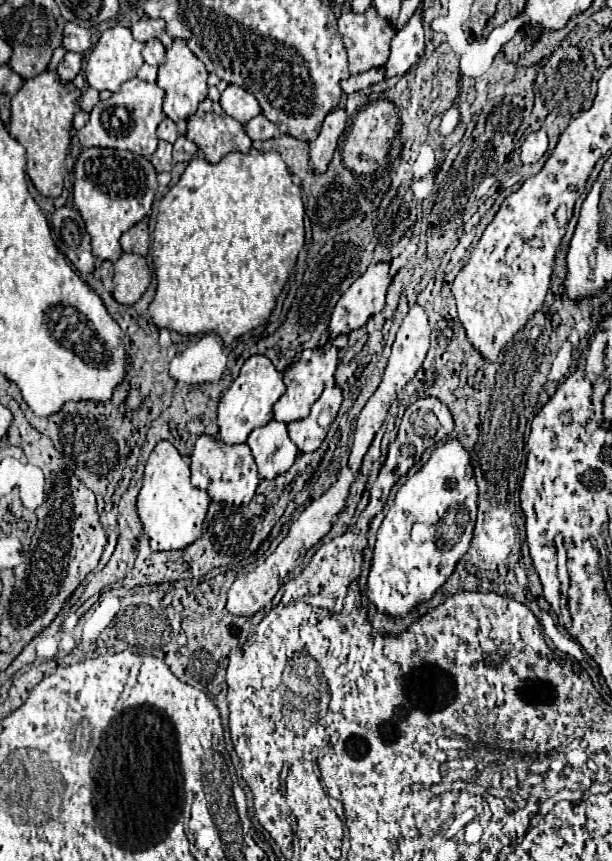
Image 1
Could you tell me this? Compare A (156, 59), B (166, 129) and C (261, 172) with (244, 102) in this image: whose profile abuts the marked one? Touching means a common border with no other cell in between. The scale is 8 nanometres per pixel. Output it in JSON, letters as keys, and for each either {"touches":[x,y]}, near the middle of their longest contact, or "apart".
{"A":"apart","B":"apart","C":"apart"}

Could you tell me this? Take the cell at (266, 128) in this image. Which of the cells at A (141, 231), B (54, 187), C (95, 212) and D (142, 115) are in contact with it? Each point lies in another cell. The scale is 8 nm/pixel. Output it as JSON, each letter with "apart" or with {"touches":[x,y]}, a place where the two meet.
{"A":"apart","B":"apart","C":"apart","D":"apart"}

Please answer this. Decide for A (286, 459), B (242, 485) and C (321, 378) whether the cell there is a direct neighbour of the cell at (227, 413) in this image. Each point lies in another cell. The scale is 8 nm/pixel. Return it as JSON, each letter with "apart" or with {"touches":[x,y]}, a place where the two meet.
{"A":{"touches":[257,427]},"B":{"touches":[228,443]},"C":{"touches":[279,396]}}

